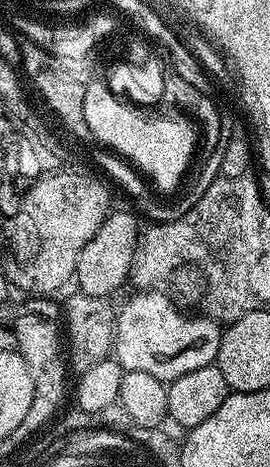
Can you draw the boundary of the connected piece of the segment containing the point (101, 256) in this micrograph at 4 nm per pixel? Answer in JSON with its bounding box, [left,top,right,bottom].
[74,210,142,299]

